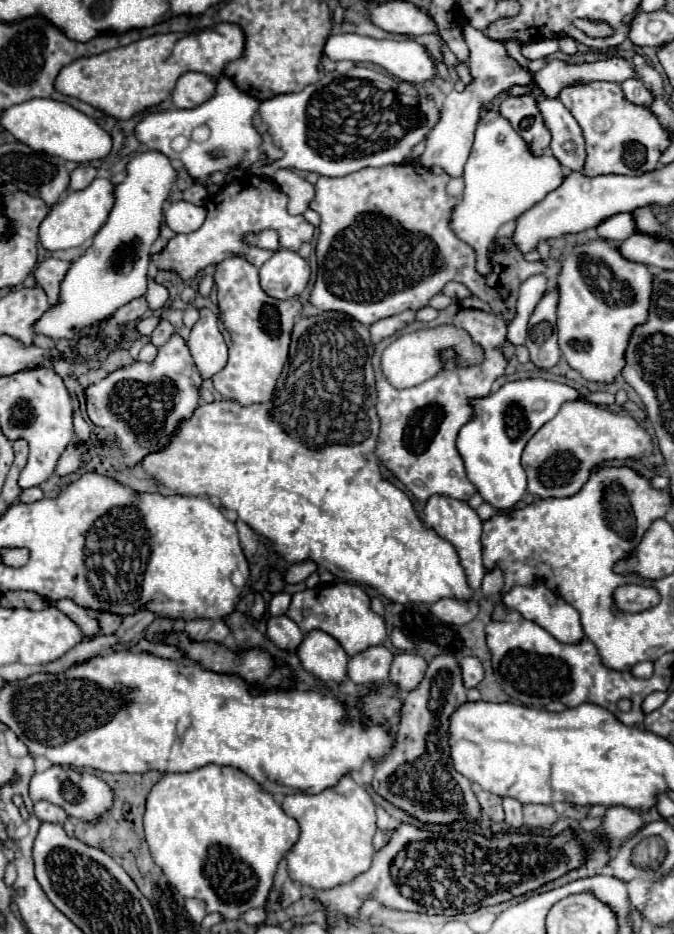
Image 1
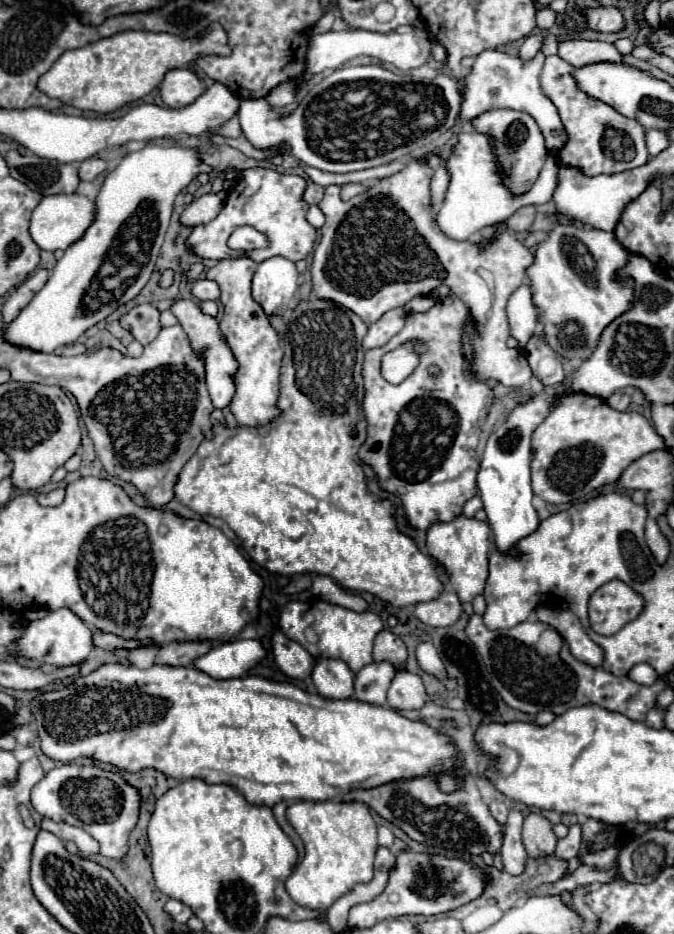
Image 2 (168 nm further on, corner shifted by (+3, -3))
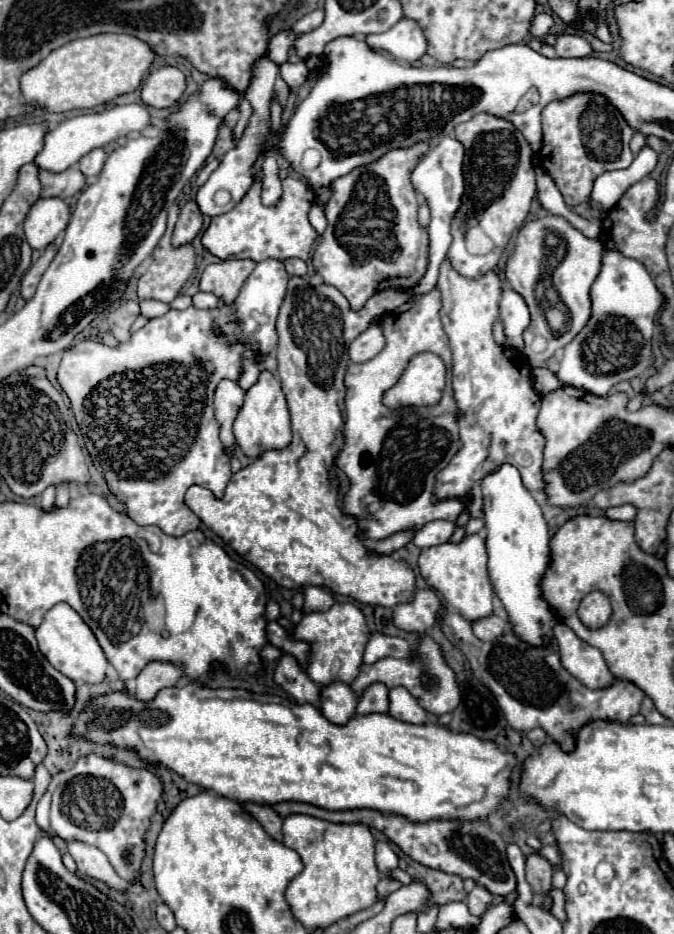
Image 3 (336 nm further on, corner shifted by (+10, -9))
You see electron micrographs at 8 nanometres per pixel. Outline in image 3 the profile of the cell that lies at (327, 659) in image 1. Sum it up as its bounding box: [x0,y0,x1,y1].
[321,683,357,725]

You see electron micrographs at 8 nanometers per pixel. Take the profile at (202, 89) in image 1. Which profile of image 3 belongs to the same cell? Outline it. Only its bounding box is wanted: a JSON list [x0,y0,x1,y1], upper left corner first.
[141,65,185,109]

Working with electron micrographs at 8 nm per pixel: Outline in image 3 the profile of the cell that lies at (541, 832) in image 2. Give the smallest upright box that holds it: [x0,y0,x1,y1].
[527,853,553,911]

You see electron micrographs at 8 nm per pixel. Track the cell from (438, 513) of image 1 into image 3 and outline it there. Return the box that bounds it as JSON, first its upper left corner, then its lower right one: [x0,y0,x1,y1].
[419,535,493,621]

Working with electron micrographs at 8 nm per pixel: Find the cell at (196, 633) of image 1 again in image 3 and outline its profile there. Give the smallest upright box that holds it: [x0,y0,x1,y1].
[135,663,183,701]

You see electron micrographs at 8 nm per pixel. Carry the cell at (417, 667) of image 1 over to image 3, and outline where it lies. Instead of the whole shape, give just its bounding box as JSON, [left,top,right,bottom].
[389,687,427,725]

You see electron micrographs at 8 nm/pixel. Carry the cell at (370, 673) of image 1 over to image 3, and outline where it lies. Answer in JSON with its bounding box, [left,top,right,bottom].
[357,683,389,715]

